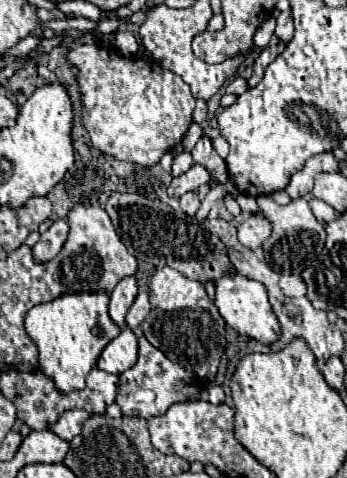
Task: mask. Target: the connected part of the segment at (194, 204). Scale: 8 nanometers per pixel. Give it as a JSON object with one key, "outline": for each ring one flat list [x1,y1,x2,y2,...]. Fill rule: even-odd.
{"outline":[[187,192,179,198,179,204,181,204,181,210,187,214,187,216,195,216,195,212,199,210,199,198,195,192]]}

